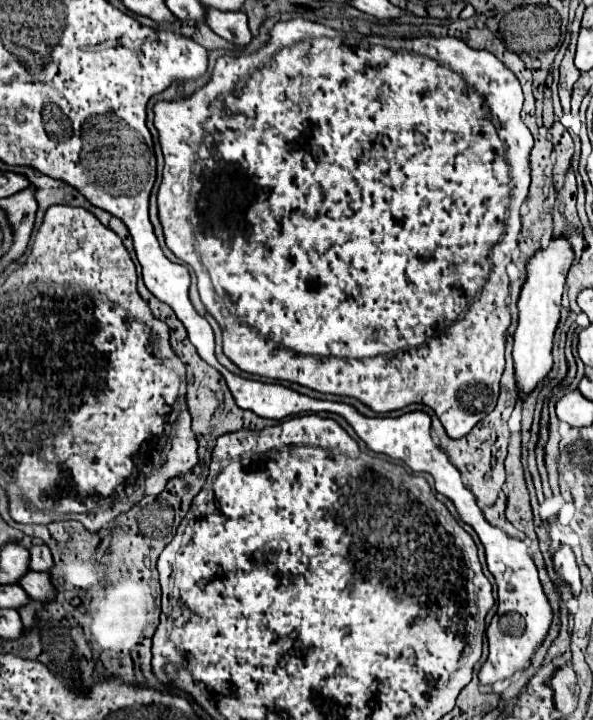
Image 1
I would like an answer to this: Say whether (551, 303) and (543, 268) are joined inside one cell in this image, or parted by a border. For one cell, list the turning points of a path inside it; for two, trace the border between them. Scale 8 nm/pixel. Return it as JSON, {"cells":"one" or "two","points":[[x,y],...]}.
{"cells":"one","points":[[543,286]]}

